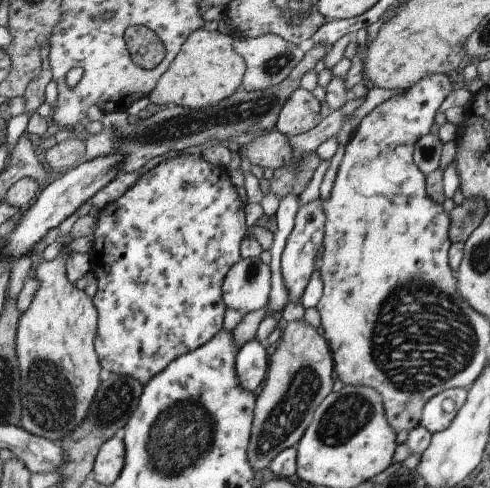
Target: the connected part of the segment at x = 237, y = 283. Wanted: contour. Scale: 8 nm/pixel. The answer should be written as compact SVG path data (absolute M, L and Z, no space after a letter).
M258 258L239 259L223 277L221 298L225 308L233 308L243 315L267 304L270 293L269 267Z

